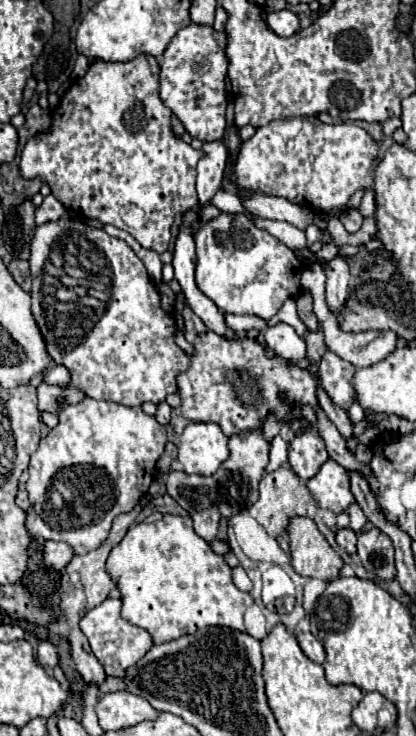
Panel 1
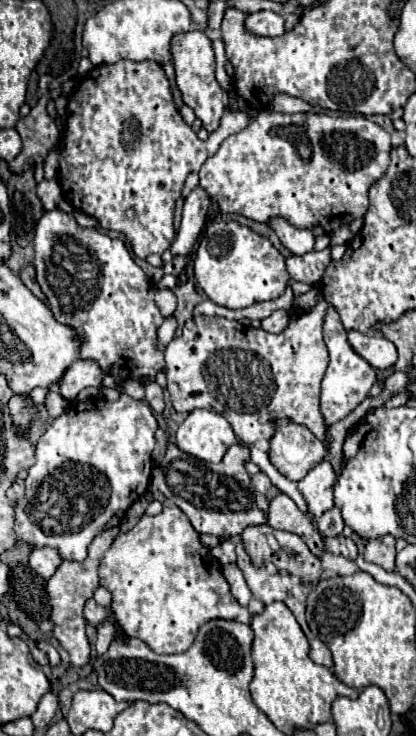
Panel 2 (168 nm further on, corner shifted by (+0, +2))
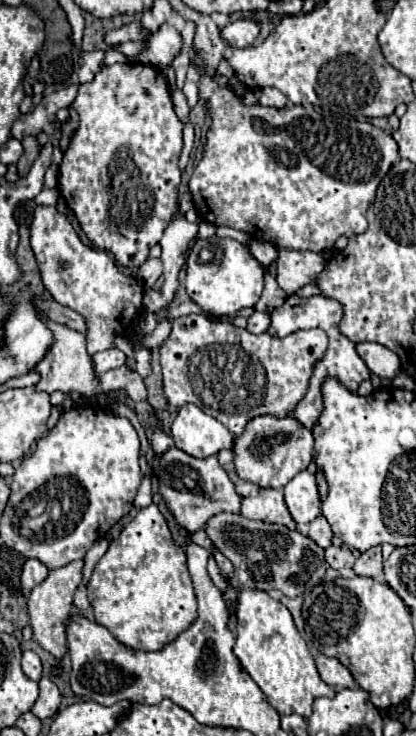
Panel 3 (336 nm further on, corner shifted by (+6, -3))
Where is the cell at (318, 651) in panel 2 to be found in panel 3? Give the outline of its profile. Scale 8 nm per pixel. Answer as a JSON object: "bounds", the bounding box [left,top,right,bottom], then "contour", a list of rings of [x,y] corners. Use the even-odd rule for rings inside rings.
{"bounds":[314,653,358,691],"contour":[[[318,653],[314,661],[316,661],[316,669],[318,669],[322,681],[328,683],[330,687],[334,687],[336,691],[346,689],[346,687],[358,687],[352,679],[350,671],[338,659],[332,659],[332,657]]]}

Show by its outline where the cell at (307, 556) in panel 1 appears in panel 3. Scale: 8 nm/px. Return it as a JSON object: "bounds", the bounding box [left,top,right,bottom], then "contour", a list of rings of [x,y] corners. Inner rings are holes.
{"bounds":[242,489,298,531],"contour":[[[264,489],[258,497],[244,497],[242,515],[254,521],[278,523],[290,527],[292,531],[298,531],[298,525],[294,523],[294,519],[290,519],[290,511],[286,511],[282,489]]]}

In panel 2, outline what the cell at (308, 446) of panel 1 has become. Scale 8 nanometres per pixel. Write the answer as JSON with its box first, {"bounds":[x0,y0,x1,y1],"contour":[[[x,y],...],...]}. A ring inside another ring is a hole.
{"bounds":[268,420,326,482],"contour":[[[276,420],[276,432],[270,438],[268,458],[272,466],[288,480],[298,482],[326,456],[326,446],[306,426],[290,420]]]}

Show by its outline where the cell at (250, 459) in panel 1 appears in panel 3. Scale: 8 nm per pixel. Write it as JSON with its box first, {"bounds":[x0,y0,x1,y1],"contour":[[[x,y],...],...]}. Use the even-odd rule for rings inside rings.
{"bounds":[156,447,242,533],"contour":[[[172,447],[170,451],[164,451],[158,457],[156,477],[158,477],[158,491],[166,501],[168,511],[174,515],[178,525],[184,527],[188,533],[206,529],[208,519],[220,511],[240,513],[242,497],[236,493],[234,483],[230,481],[224,467],[218,463],[218,457],[214,455],[206,459],[196,459]]]}

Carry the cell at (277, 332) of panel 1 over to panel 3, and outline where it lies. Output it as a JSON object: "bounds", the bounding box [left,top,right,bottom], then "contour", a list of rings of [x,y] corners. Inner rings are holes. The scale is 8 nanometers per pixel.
{"bounds":[248,311,270,335],"contour":[[[254,311],[248,319],[248,331],[254,333],[254,335],[260,335],[260,333],[266,333],[270,327],[270,315],[268,313],[260,313],[260,311]]]}

